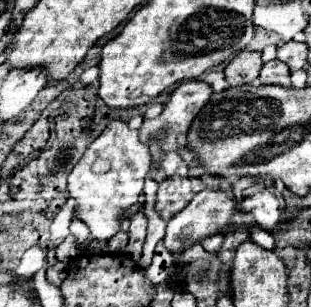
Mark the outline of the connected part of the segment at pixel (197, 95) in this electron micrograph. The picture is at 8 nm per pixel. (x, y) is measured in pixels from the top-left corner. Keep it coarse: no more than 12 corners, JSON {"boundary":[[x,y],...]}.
{"boundary":[[182,82],[154,120],[144,120],[142,142],[156,138],[184,146],[194,114],[212,88]]}

